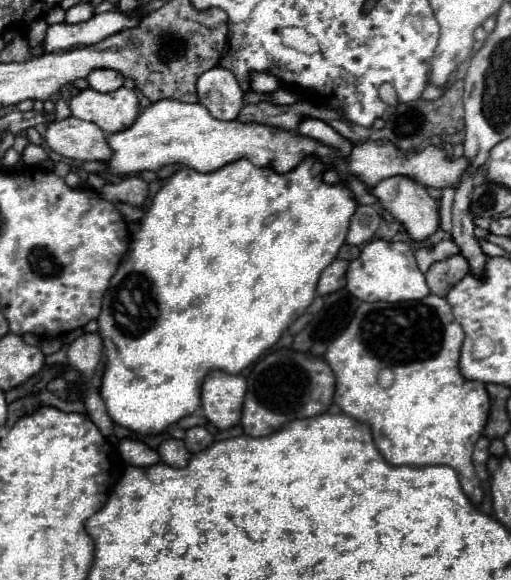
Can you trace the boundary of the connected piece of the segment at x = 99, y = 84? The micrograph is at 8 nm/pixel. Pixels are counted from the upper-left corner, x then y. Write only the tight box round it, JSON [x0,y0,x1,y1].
[86,68,124,92]

